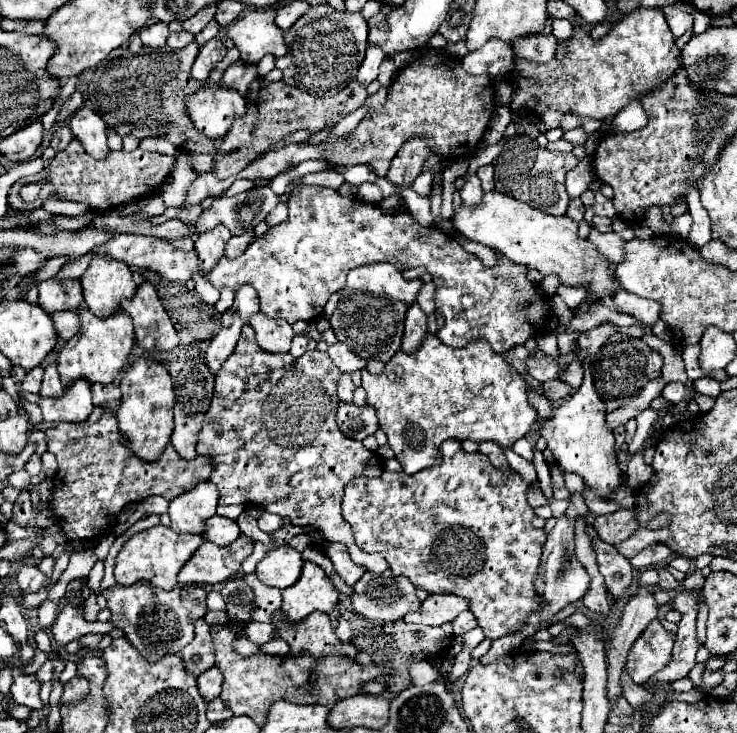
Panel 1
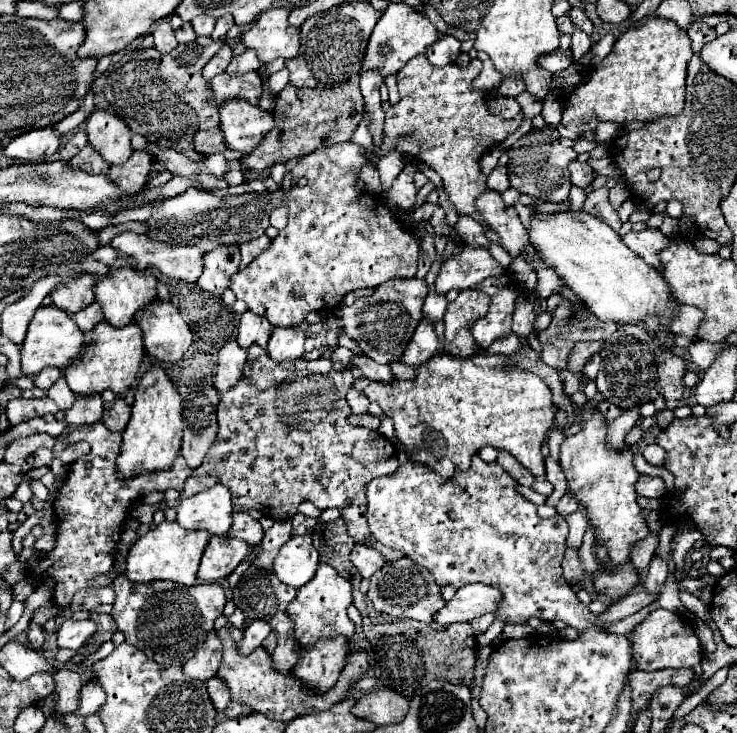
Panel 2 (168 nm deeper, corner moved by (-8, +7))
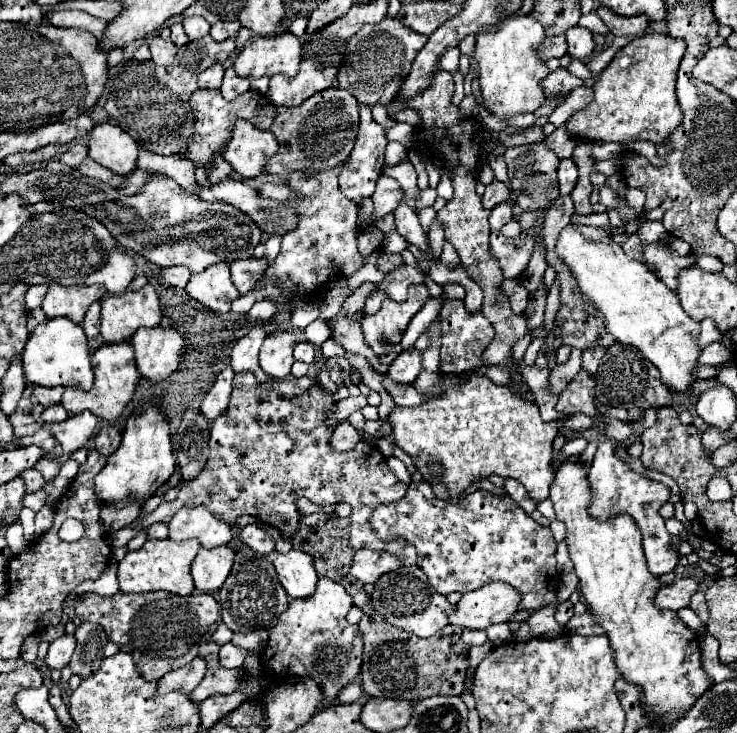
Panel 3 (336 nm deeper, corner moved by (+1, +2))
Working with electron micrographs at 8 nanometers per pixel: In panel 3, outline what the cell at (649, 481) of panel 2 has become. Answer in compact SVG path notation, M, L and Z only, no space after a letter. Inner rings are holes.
M605 439L599 443L593 463L591 463L591 469L589 469L589 483L591 483L591 491L593 491L589 513L593 513L593 517L599 521L605 521L619 513L631 515L643 533L643 551L645 551L649 571L653 575L663 575L663 573L673 571L677 565L677 553L671 549L671 535L665 529L663 517L657 513L659 507L663 507L669 501L669 495L671 495L669 487L665 487L659 481L651 481L643 475L633 473L615 455L615 441L611 441L611 439Z

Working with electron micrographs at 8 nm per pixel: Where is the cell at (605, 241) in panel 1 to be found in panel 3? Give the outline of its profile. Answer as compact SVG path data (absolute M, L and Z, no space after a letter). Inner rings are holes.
M659 241L643 245L643 261L645 261L645 265L653 265L655 267L655 275L669 289L677 287L677 275L679 275L679 271L683 267L695 265L695 257L693 255L681 257L667 243L659 243Z

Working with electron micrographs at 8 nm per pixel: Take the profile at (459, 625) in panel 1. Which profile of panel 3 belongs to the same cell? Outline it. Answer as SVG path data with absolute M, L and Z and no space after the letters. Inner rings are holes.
M465 629L461 639L465 641L467 647L473 647L473 645L483 645L487 641L487 635L485 631L479 631L479 629Z

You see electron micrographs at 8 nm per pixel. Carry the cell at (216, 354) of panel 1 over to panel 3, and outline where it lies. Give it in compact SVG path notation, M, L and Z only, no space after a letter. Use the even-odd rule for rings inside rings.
M225 365L225 367L219 371L213 387L205 393L205 399L203 399L203 403L201 403L201 411L203 411L203 415L205 415L209 421L213 421L215 417L219 417L219 415L227 409L233 377L235 377L233 367L231 367L231 365Z

